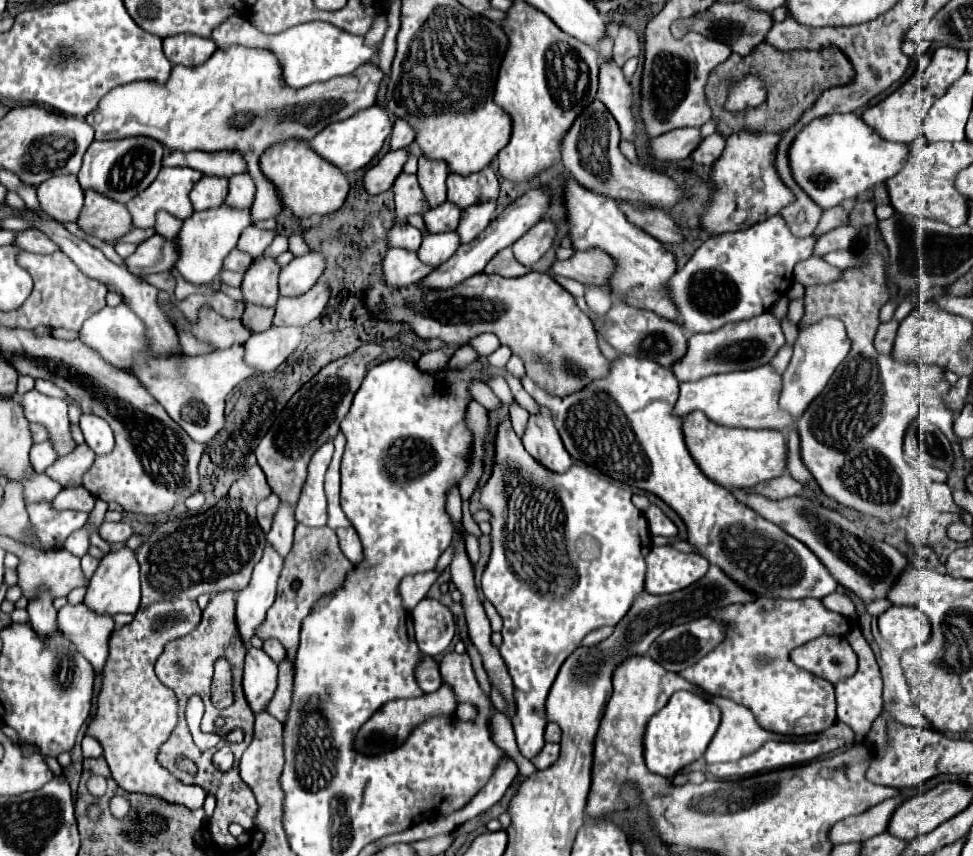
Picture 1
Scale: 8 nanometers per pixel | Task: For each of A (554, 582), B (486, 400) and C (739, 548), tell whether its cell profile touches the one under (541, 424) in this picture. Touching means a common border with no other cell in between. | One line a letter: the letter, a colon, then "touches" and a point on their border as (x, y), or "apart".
A: touches (541, 463)
B: apart
C: touches (557, 431)

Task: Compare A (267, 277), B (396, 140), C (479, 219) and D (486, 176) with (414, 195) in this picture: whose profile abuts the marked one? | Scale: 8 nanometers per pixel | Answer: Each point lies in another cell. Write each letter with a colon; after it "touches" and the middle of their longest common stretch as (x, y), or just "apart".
A: apart
B: apart
C: apart
D: apart

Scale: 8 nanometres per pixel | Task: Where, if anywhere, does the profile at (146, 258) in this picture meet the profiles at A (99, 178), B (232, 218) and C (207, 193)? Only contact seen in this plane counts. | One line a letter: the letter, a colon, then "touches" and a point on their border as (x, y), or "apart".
A: apart
B: touches (178, 252)
C: apart

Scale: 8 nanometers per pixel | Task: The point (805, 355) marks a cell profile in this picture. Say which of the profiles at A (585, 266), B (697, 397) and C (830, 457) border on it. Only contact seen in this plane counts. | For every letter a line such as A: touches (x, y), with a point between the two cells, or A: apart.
A: apart
B: touches (778, 401)
C: touches (838, 365)

